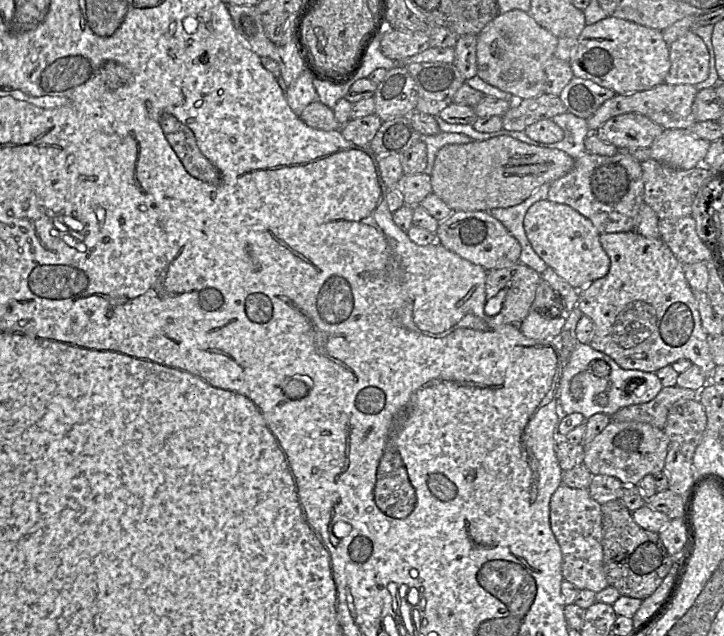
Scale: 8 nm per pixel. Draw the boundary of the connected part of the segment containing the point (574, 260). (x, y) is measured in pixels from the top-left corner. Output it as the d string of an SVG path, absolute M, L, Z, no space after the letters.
M549 200L537 201L526 212L523 224L533 250L575 289L582 289L608 274L610 258L600 243L600 233L589 219L570 206Z

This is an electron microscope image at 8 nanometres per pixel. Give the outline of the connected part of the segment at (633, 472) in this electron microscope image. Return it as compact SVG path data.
M611 420L602 432L584 445L583 464L592 475L608 475L624 485L638 485L646 475L664 470L669 444L664 431L648 423Z

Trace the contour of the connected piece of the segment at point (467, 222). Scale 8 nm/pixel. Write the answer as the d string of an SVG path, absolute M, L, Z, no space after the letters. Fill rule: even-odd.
M453 211L449 217L439 223L436 241L449 251L473 264L482 266L486 271L502 269L520 262L521 246L508 232L505 226L486 211Z

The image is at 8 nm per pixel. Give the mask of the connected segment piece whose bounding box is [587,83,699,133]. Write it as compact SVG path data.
M662 83L646 91L626 95L617 94L613 98L605 101L587 119L587 125L590 133L595 133L610 118L626 113L639 113L662 126L664 130L690 130L696 122L693 114L693 103L698 92L699 90L693 85L669 85Z

